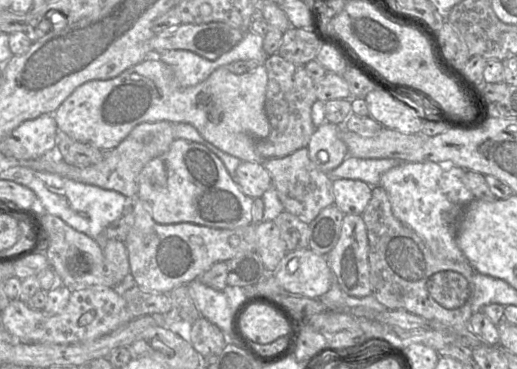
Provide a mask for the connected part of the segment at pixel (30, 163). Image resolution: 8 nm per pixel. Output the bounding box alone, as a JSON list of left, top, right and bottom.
[19,121,174,198]

